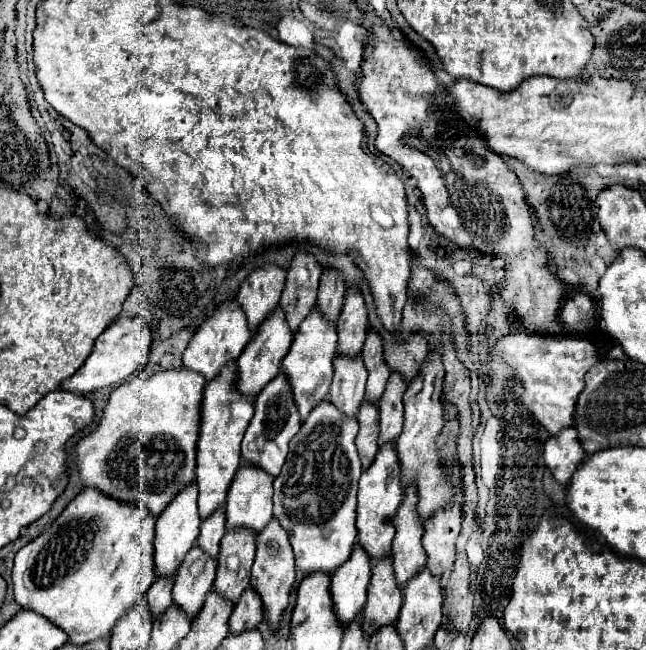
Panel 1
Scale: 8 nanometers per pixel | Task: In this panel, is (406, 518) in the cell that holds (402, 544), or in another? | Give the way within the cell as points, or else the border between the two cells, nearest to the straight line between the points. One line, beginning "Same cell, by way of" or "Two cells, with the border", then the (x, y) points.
Same cell, by way of (405, 531)

